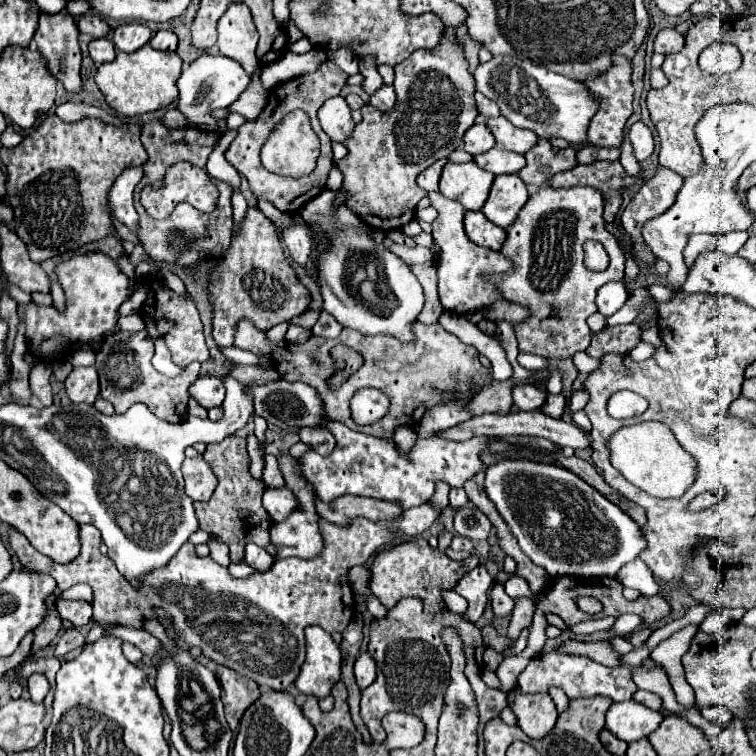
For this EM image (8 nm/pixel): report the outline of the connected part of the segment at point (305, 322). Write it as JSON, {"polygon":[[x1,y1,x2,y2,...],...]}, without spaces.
{"polygon":[[307,310,301,315,294,317,290,320,290,325,299,325,306,329,311,329,313,325,317,322,319,317,319,311,316,310]]}

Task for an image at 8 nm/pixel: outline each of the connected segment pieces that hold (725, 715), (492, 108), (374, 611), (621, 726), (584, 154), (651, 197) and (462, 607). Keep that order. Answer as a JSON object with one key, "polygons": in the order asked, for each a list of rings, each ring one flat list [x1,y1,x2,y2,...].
{"polygons":[[[707,707,707,709,701,711,701,715,703,715,707,721,711,721,711,723,719,723,719,725,727,725,727,723,733,719,731,713,725,711,723,707]],[[475,93,475,101,477,101,477,109,479,109,479,121,483,121,485,117,497,117,499,115,497,103,493,103,491,99,487,99,485,95]],[[369,595,367,597,367,611,373,615,373,617,385,617,385,613,387,613,387,609,379,603,379,599,375,597,375,595]],[[631,699,625,703,613,703,609,707,607,729,621,741,633,743,651,735,659,727,661,719,663,715,659,711,651,711,641,703,633,703]],[[587,145,587,147,581,147,577,151,577,161,581,165,587,165,587,163,593,163,593,161,617,161,621,155,619,149,609,149,609,147,593,147,593,145]],[[659,167,657,175,651,177,635,195,635,199,629,203,629,207,620,215,620,225,625,233,631,237,631,253,641,265,651,265,655,261,653,253,649,251,647,243,643,241,641,229,647,221,655,219,657,215,663,215,673,203,675,195,681,187,681,177,677,173]],[[444,590,442,596,447,608,453,613,464,613,467,609,467,601,453,590]]]}

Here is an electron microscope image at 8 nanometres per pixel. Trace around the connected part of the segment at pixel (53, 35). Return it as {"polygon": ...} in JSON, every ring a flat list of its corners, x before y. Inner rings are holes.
{"polygon":[[67,9,53,15,39,15,35,41,49,73,57,81,81,81,81,51,77,33,77,25]]}

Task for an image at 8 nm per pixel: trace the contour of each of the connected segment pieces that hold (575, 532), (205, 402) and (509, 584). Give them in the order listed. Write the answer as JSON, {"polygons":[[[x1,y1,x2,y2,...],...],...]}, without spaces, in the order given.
{"polygons":[[[503,461,487,467,485,491,501,517,507,521,511,533,517,537,521,551,551,577,615,577,625,563,639,557,639,553,645,549,645,539,639,525,599,491,585,485,585,481,563,467,531,461]],[[199,377,197,381,193,381,189,385,187,393,205,409,211,409,211,407,219,407,223,403,225,387,223,387,223,381,217,377,203,377,203,379]],[[513,573,513,575,507,577,507,581,505,581,505,591,507,591,509,597,513,597,513,599,517,599,517,597,527,597,527,599,533,599,533,601,537,603,537,595,531,591,529,583,527,583,521,575,517,575,517,573]]]}

